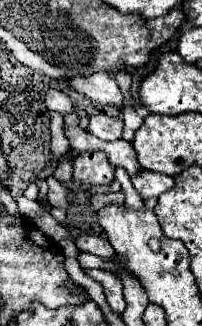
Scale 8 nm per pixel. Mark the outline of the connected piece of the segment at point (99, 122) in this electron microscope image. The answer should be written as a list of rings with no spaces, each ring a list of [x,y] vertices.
[[[104,114],[90,116],[88,132],[94,134],[100,140],[118,140],[124,130],[124,120],[122,118],[110,118]]]

